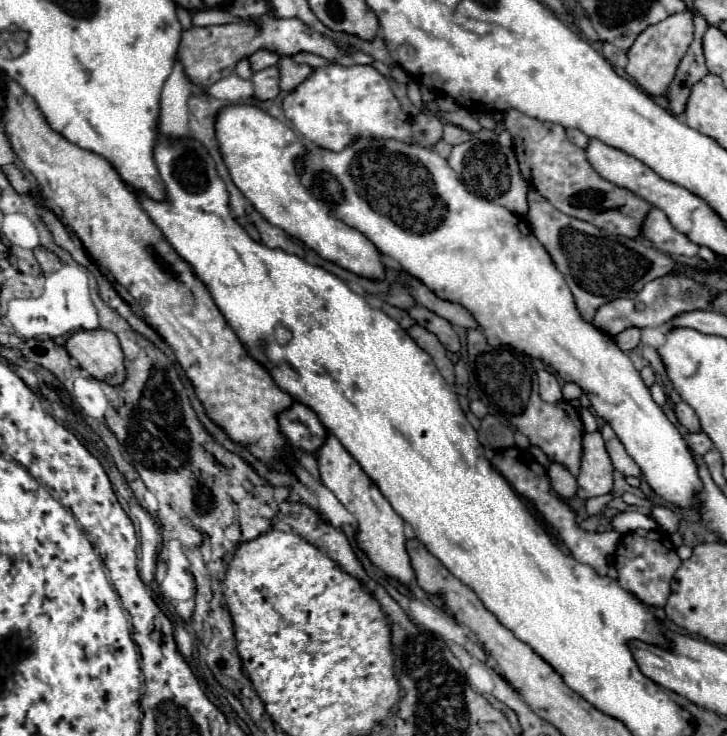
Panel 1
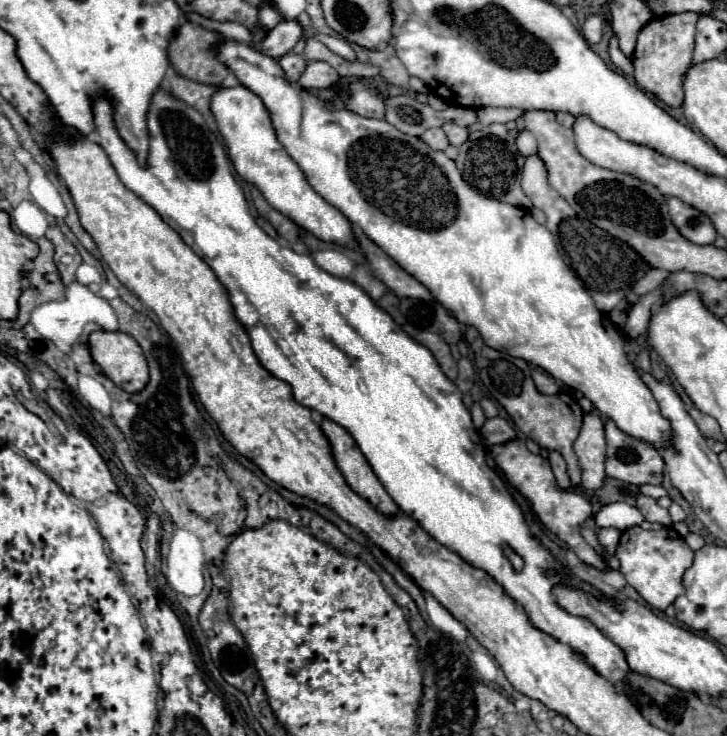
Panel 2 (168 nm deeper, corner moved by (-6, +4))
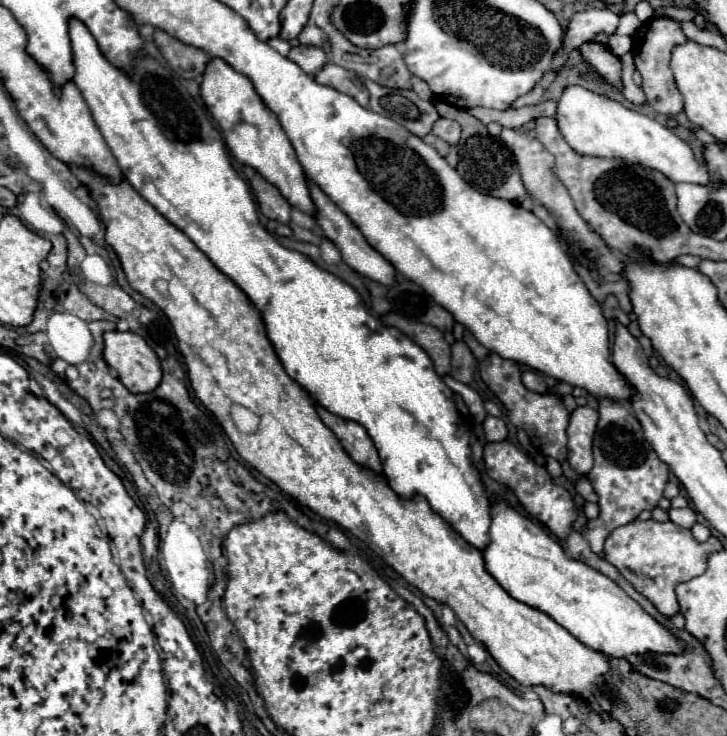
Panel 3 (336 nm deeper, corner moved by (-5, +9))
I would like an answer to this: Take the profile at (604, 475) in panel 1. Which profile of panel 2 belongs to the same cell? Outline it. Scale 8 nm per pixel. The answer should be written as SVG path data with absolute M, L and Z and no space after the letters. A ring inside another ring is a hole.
M585 413L573 449L579 457L581 485L585 489L599 489L605 481L605 431L597 413Z

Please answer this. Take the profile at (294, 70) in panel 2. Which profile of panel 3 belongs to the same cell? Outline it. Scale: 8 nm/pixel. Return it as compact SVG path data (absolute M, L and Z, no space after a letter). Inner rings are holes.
M304 44L292 48L290 54L288 54L288 58L290 58L292 62L296 62L296 64L298 64L306 74L310 74L310 76L314 76L314 74L328 62L328 56L326 56L326 52L324 52L322 48L304 46Z

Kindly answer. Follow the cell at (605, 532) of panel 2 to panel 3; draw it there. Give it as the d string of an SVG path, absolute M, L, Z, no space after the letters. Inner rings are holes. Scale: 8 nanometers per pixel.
M600 400L598 412L600 422L594 438L594 468L590 470L588 480L598 494L600 516L596 520L588 520L586 534L586 540L596 554L602 552L604 540L614 528L636 520L642 510L654 510L668 482L668 466L660 462L650 442L644 438L642 426L632 414L632 406L628 402L616 404Z

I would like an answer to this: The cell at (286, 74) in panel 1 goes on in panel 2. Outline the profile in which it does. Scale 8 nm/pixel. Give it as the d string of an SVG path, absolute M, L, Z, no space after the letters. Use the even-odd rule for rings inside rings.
M309 61L299 85L305 89L335 89L339 83L339 73L323 61Z

